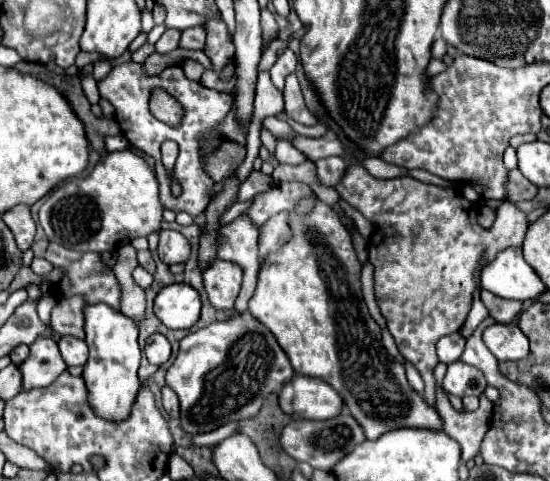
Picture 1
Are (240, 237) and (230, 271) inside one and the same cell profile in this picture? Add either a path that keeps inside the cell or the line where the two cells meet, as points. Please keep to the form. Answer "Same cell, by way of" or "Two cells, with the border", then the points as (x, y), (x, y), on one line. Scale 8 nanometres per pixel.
Two cells, with the border (218, 259), (236, 262), (236, 264), (239, 264), (243, 270), (242, 287), (239, 296), (236, 298), (234, 309)

